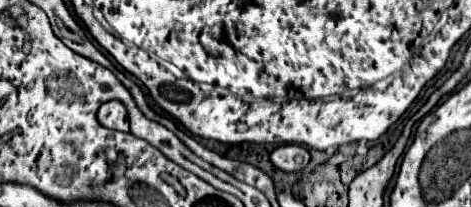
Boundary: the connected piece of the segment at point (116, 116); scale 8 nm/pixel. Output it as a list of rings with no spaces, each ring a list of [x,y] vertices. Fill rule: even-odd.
[[[109,101],[109,103],[103,103],[103,105],[99,107],[97,119],[99,119],[99,123],[101,123],[103,127],[107,127],[107,129],[129,133],[127,109],[125,109],[125,105],[121,105],[119,101]]]

